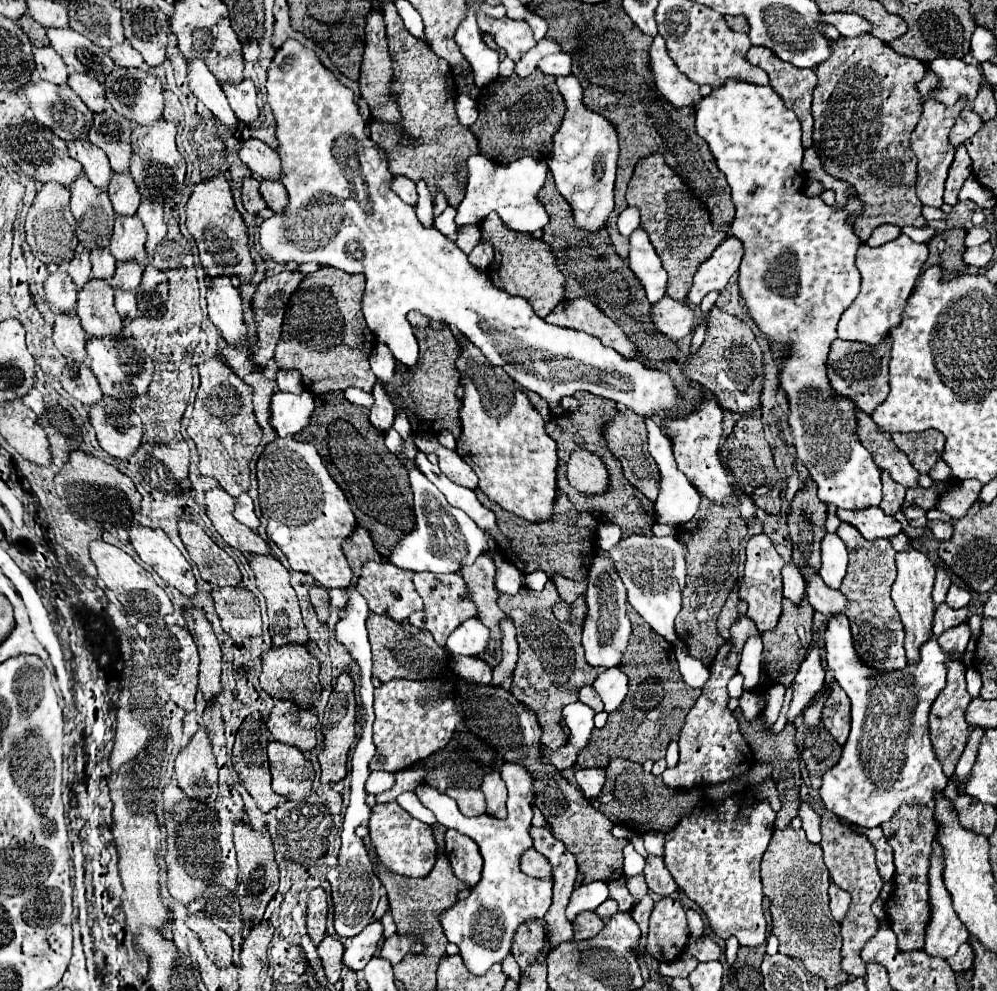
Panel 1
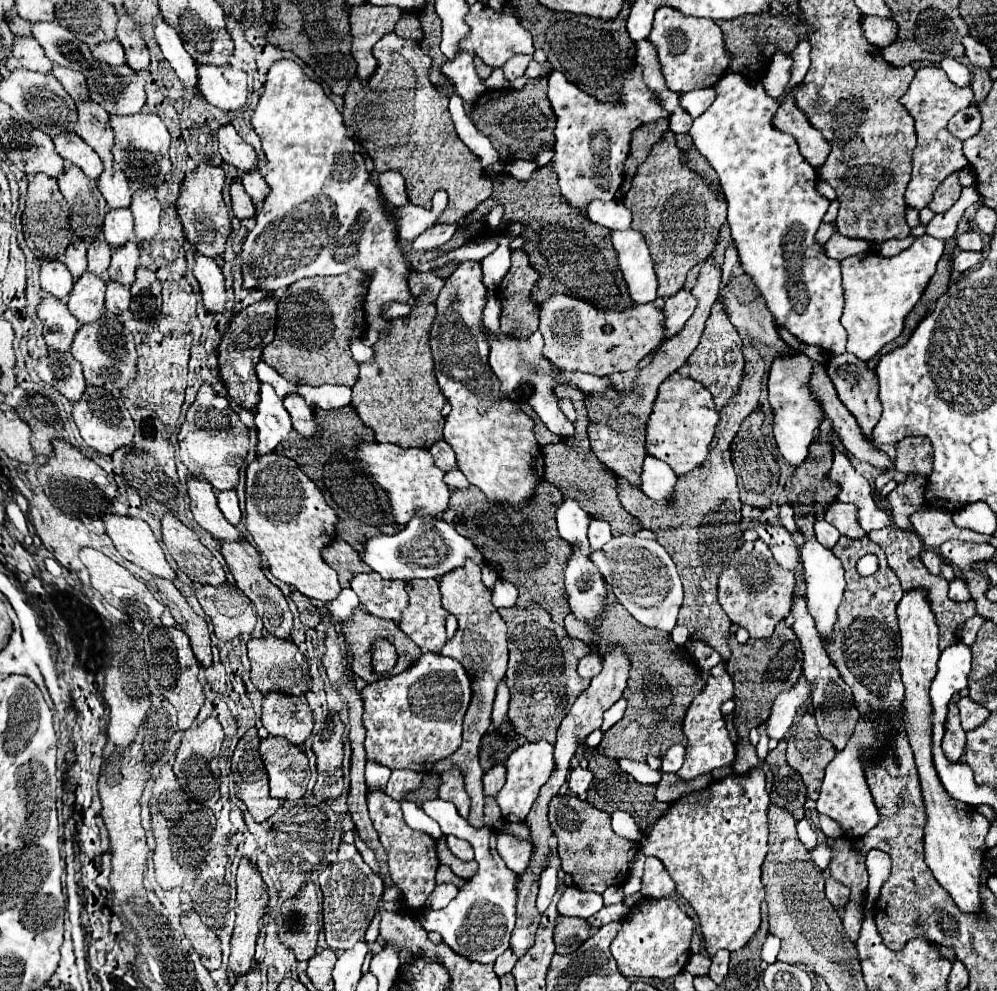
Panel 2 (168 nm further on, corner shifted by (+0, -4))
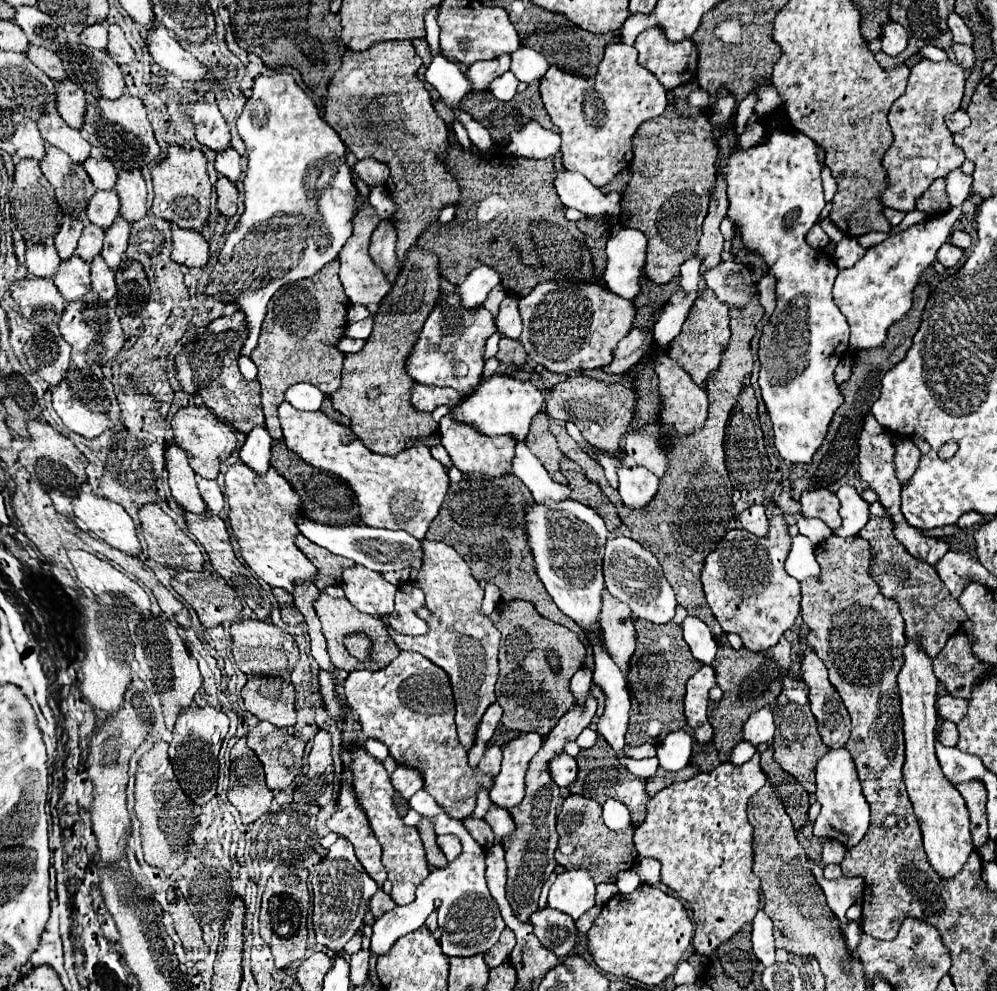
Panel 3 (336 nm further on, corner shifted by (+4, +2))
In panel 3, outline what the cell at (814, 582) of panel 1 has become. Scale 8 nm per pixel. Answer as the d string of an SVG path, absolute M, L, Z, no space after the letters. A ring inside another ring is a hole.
M753 504L749 506L747 510L739 512L735 516L739 522L741 522L741 528L757 534L757 536L767 536L767 516L765 516L765 510L761 508L761 504Z

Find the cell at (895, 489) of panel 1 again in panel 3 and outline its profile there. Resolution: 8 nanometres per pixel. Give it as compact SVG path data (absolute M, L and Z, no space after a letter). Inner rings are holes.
M871 518L859 532L861 538L865 538L871 544L871 566L869 574L873 580L877 580L877 586L881 588L881 594L895 600L899 604L901 616L905 620L905 636L907 638L917 638L921 640L921 650L929 656L935 658L949 636L961 630L963 622L967 620L965 610L961 604L951 598L949 590L937 576L935 568L925 564L923 560L913 558L903 544L895 538L893 534L893 524L885 518Z

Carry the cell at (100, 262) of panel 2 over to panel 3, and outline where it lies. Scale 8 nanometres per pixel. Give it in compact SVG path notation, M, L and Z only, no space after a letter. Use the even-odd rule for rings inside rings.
M89 224L83 228L75 254L79 258L83 258L85 262L89 262L89 260L93 260L93 256L97 256L101 252L101 244L103 244L103 230Z

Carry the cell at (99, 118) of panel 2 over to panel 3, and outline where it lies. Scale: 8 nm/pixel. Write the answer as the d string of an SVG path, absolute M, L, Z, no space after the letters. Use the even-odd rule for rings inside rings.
M71 80L55 82L55 102L57 112L63 116L63 120L71 128L81 128L83 124L83 112L85 112L85 92L73 84Z

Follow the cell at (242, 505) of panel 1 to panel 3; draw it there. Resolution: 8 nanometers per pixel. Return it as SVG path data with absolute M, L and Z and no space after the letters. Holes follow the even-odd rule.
M197 478L197 488L199 488L199 494L201 494L207 510L213 512L213 514L219 514L223 510L223 506L225 506L225 498L221 496L221 490L219 490L217 482Z

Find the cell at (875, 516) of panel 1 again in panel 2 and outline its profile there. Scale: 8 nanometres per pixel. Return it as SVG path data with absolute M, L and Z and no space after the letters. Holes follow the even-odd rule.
M835 502L833 506L829 506L829 512L825 512L825 520L829 524L833 524L847 538L863 538L863 536L867 536L867 532L859 526L857 506L853 506L853 504Z

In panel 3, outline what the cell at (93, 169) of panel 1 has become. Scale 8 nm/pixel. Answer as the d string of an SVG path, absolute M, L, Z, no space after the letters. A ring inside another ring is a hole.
M45 112L37 120L37 128L45 142L61 148L71 156L73 162L81 164L91 150L91 144L81 136L81 130L73 130L65 124L59 112Z

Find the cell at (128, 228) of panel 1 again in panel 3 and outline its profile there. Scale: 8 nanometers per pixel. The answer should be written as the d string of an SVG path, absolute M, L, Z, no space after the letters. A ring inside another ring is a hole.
M97 190L87 202L87 218L99 228L109 228L119 214L119 198L113 190Z

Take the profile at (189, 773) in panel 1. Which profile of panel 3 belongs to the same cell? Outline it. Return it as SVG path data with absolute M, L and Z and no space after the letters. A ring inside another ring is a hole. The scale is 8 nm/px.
M189 706L189 708L181 710L181 714L175 722L175 728L173 728L173 760L171 760L171 764L173 764L173 768L177 768L175 776L187 796L199 796L203 788L205 788L205 792L211 792L211 796L215 794L217 774L219 774L217 754L219 754L221 742L227 734L227 726L229 726L227 714L223 714L217 708Z

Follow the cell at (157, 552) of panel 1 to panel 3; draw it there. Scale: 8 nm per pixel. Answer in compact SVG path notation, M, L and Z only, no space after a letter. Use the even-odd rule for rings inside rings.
M79 492L73 500L73 514L85 522L87 530L97 538L105 540L109 546L139 556L137 528L131 516L113 500L99 498L95 494Z

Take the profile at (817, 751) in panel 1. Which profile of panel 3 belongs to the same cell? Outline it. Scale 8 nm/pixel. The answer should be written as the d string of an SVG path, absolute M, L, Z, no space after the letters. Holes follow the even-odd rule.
M789 674L783 676L781 694L777 696L773 714L775 714L775 736L773 736L773 752L775 754L773 754L773 758L787 774L791 774L795 780L799 780L801 786L809 794L813 794L815 792L815 764L821 756L827 754L829 748L821 742L815 716L809 710L805 682L801 678L793 678Z

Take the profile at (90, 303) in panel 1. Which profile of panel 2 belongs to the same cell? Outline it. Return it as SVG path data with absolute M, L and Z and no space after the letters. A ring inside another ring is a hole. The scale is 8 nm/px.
M85 272L73 286L73 294L69 296L69 310L79 320L79 324L93 324L105 312L105 282Z

